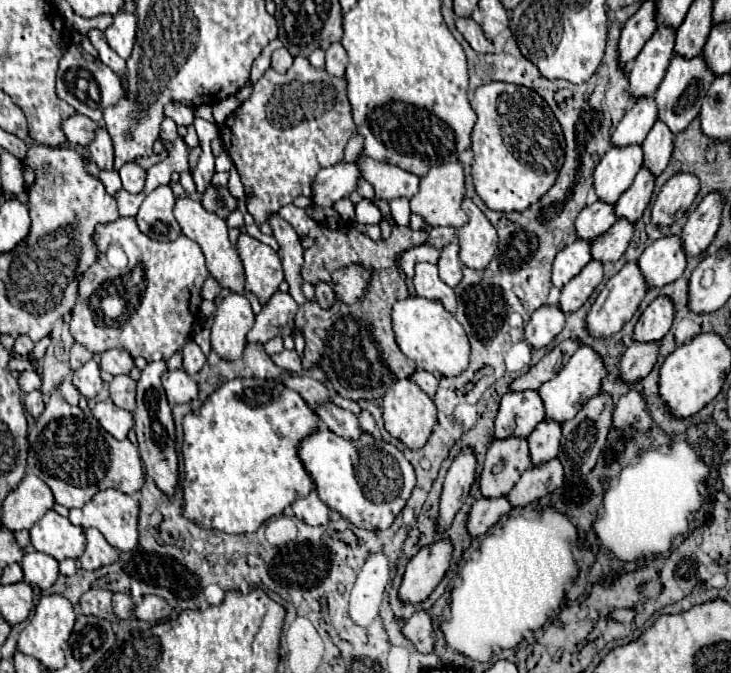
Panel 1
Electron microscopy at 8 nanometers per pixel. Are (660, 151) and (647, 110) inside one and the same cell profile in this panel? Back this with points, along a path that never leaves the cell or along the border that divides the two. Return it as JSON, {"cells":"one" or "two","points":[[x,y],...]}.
{"cells":"two","points":[[641,145],[647,133],[651,131],[651,127],[658,120]]}

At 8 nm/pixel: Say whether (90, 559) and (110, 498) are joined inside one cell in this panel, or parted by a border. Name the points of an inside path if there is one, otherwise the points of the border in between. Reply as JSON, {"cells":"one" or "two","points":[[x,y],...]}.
{"cells":"two","points":[[84,530],[88,528],[98,529],[105,536],[107,543],[115,547],[115,549],[118,549],[120,552]]}

